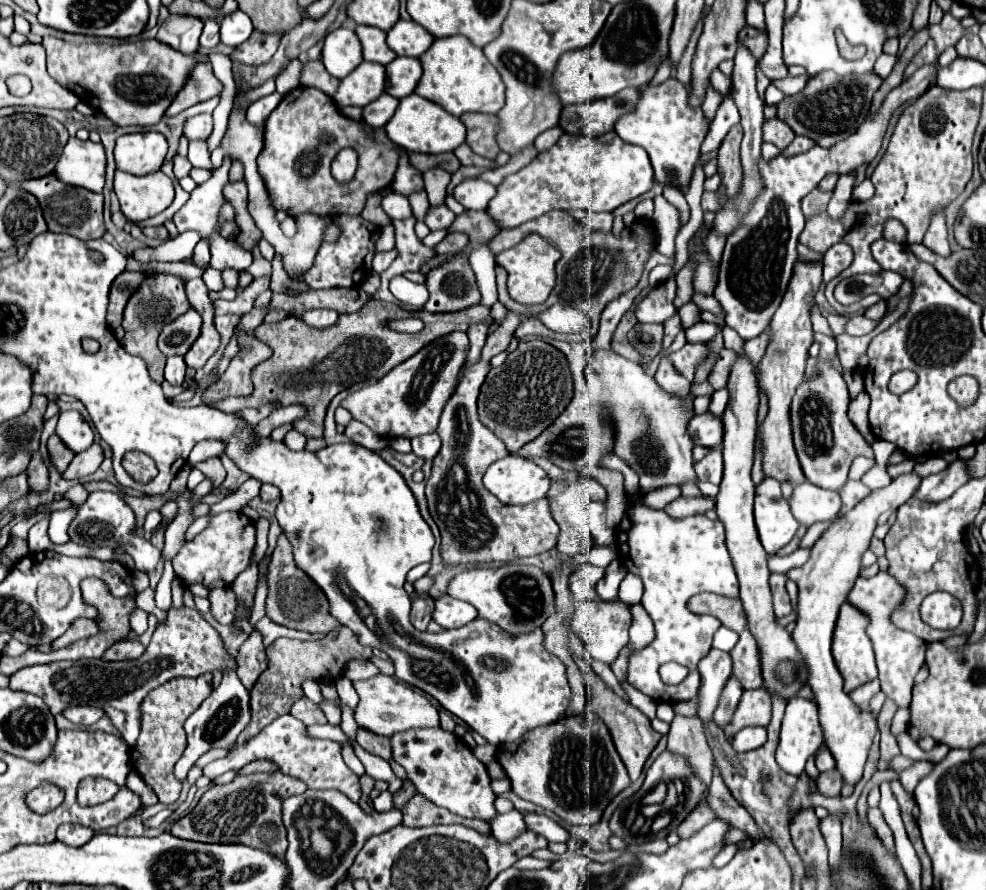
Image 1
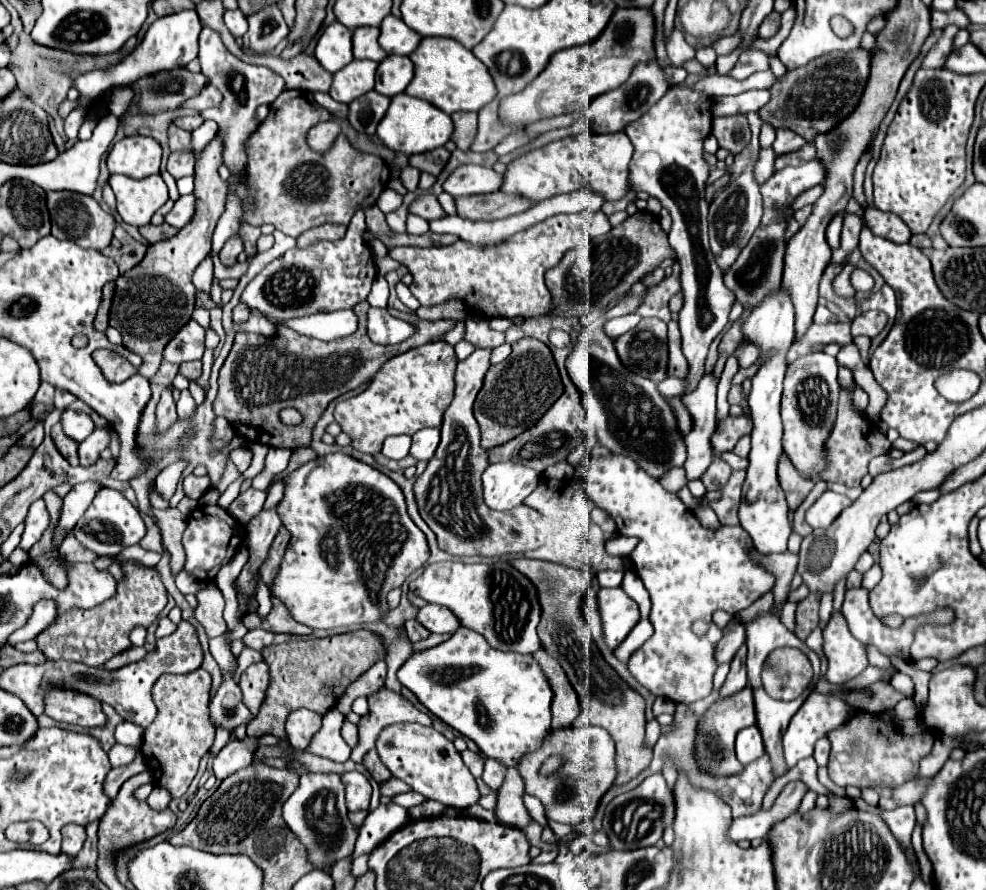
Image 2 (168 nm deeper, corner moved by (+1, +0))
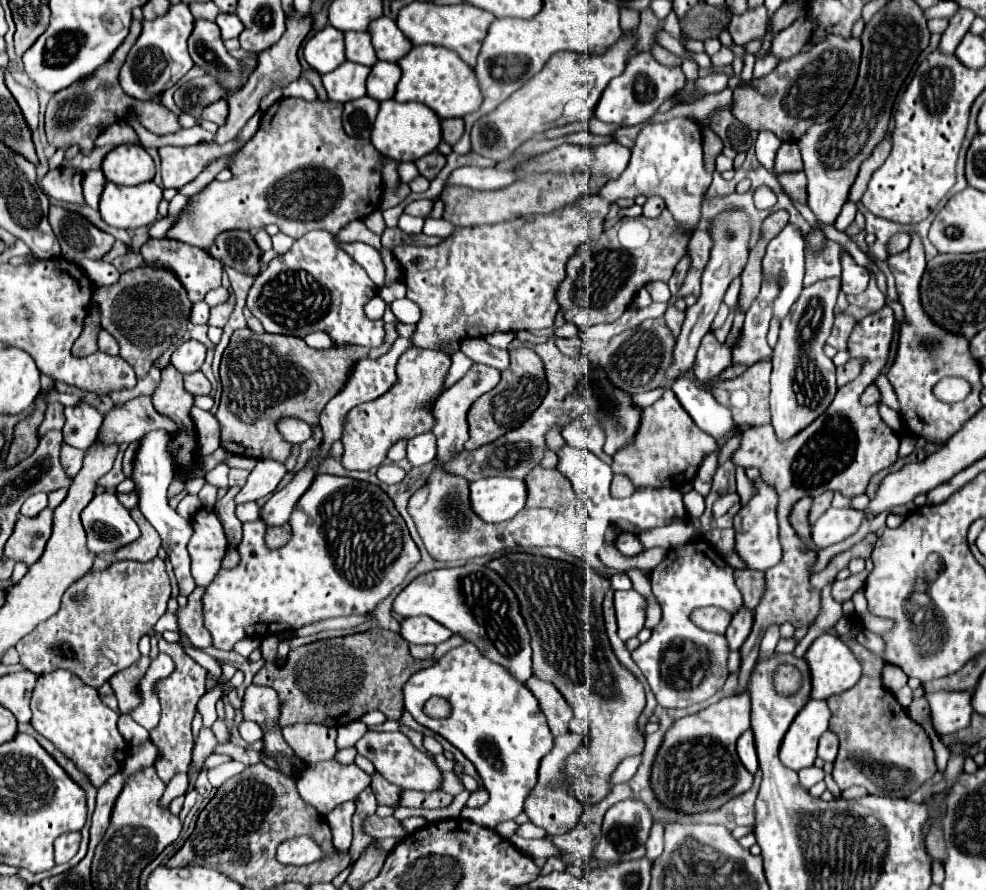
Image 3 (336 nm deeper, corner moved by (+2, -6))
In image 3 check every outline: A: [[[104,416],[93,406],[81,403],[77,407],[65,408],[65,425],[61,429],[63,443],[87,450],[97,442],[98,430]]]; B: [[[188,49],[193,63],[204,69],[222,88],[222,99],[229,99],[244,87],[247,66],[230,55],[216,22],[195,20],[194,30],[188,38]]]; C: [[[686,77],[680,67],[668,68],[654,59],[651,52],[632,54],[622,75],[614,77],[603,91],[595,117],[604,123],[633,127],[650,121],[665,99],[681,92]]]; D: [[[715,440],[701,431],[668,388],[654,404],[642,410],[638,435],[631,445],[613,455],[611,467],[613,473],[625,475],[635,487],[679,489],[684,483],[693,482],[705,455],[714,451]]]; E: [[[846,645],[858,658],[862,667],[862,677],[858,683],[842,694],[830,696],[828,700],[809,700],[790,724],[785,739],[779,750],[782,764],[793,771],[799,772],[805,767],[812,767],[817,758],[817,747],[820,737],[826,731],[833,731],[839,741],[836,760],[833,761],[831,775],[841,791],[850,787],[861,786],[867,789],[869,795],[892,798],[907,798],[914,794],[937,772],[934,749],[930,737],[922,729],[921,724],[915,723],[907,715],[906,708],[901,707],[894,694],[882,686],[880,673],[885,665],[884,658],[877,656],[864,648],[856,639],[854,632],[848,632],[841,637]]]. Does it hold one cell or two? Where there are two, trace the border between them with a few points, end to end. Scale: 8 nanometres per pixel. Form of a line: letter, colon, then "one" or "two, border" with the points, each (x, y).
A: one
B: one
C: one
D: one
E: two, border (826, 700), (825, 703), (831, 713), (828, 721), (829, 730)

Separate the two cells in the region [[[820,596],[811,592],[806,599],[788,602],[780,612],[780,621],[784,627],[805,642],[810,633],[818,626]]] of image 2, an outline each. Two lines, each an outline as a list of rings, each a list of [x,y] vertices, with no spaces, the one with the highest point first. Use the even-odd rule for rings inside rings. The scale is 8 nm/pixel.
[[[811,592],[806,599],[797,602],[795,636],[805,642],[810,633],[818,626],[820,596]]]
[[[797,602],[785,603],[785,606],[780,612],[780,621],[783,623],[784,627],[794,633],[796,628],[796,607]]]

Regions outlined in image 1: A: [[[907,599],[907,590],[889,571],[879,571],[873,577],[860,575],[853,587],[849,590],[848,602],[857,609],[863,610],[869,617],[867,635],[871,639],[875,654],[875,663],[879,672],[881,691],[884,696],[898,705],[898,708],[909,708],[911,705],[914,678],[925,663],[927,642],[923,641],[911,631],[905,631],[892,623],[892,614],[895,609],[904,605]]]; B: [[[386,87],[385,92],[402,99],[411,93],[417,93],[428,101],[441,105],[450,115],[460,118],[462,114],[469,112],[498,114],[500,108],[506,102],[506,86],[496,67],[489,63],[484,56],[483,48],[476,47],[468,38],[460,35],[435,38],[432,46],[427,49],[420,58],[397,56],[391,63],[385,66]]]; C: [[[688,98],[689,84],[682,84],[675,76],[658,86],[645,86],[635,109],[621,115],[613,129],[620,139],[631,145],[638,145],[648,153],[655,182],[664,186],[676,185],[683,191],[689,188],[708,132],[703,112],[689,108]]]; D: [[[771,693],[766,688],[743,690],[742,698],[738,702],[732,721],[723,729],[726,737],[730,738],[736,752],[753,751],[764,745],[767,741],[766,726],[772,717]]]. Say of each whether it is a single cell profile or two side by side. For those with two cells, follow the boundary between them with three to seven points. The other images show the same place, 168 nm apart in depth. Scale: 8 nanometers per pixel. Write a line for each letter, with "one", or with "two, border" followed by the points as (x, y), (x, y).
A: one
B: two, border (419, 58), (422, 73), (414, 89), (415, 91)
C: one
D: two, border (764, 727), (762, 725), (744, 726), (730, 739)

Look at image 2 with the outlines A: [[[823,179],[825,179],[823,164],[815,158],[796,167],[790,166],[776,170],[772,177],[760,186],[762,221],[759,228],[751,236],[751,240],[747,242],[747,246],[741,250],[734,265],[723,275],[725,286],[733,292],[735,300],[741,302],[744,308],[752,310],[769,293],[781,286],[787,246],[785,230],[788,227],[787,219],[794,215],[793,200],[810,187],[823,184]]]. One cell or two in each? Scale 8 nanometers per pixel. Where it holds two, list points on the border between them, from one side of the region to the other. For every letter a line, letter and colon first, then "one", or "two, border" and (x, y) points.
A: one

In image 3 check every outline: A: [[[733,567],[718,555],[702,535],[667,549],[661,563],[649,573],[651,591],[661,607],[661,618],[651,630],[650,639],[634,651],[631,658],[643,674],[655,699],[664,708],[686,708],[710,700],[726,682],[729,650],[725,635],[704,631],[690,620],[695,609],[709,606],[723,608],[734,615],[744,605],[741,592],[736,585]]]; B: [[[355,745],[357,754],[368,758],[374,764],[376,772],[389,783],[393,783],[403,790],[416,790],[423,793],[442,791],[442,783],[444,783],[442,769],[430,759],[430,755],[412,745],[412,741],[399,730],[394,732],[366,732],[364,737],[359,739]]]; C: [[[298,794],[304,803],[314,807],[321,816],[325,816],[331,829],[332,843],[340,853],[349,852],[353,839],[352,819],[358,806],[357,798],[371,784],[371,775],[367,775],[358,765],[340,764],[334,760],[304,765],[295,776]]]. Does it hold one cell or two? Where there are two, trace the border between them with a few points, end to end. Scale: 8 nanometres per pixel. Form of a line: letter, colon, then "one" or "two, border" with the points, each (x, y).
A: one
B: one
C: two, border (356, 800), (345, 800), (326, 817)

